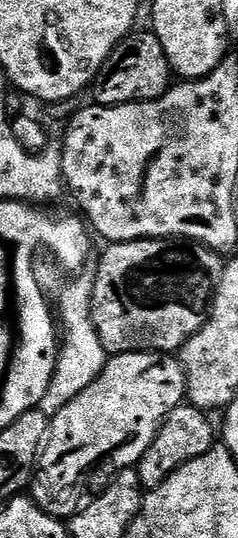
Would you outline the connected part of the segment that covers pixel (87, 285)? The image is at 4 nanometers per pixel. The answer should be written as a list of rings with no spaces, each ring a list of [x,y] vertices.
[[[83,269],[58,296],[58,320],[61,326],[62,341],[60,355],[57,357],[54,378],[43,395],[39,411],[50,418],[56,416],[57,411],[73,400],[79,392],[84,390],[102,372],[108,359],[101,339],[98,338],[96,327],[93,324],[92,300],[93,288],[96,281],[95,269]]]

